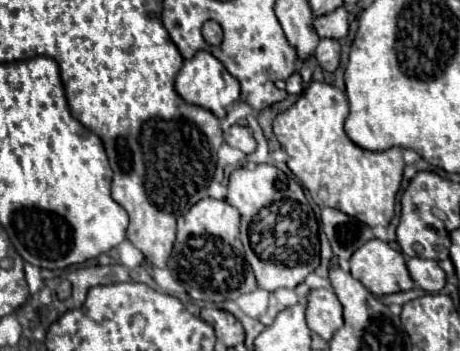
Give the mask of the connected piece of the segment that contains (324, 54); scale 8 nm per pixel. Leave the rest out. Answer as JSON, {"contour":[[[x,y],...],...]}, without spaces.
{"contour":[[[320,39],[314,57],[324,71],[336,71],[340,65],[340,43],[336,39]]]}

